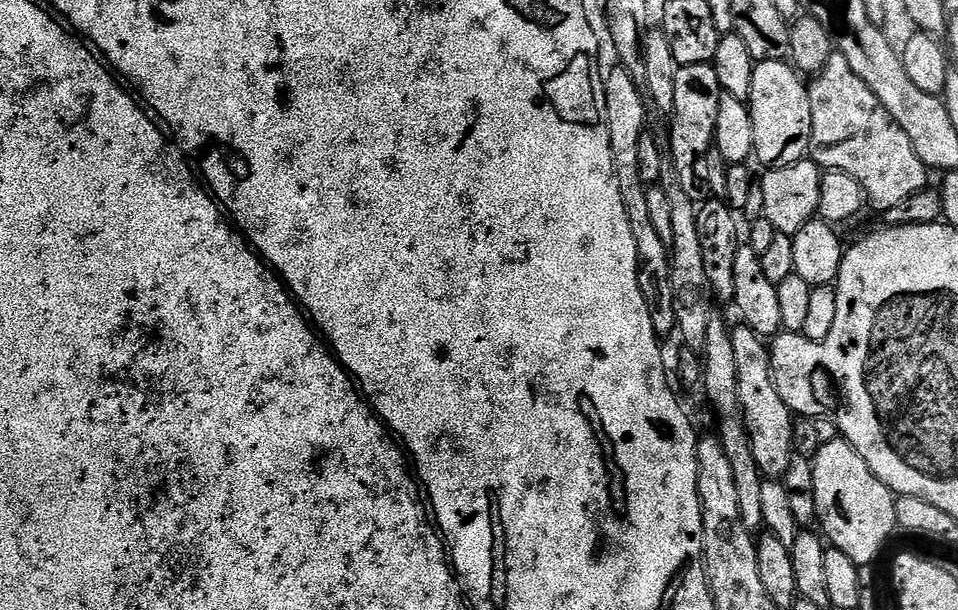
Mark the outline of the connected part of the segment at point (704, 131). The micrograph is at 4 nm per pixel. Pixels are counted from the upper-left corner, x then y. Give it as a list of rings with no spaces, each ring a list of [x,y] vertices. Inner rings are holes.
[[[681,64],[677,67],[669,140],[670,146],[673,147],[674,166],[677,168],[679,181],[682,182],[687,197],[695,202],[703,202],[710,196],[708,185],[702,179],[700,167],[704,157],[714,146],[721,95],[718,74],[712,64]]]

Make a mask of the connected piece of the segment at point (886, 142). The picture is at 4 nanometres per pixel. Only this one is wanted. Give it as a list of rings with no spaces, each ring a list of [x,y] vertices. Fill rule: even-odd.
[[[838,50],[833,51],[830,62],[815,73],[808,84],[812,141],[808,147],[810,158],[824,170],[842,170],[862,186],[867,203],[882,214],[898,202],[906,202],[910,194],[925,191],[929,169],[918,158],[906,130],[892,121],[882,102],[850,70],[850,62]]]

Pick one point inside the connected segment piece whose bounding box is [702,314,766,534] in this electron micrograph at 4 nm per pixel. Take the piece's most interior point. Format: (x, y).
(720, 370)

